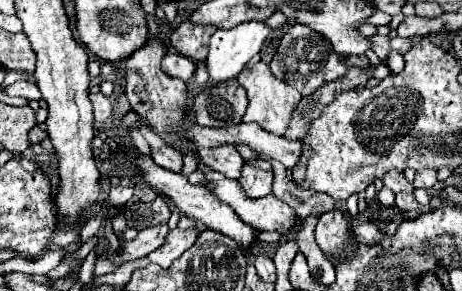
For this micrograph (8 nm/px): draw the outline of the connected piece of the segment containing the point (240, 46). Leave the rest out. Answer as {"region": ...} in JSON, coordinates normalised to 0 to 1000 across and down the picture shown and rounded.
{"region":[[[543,69],[496,103],[470,103],[457,124],[448,247],[457,289],[509,268],[530,220],[565,172],[587,96],[574,76]]]}

